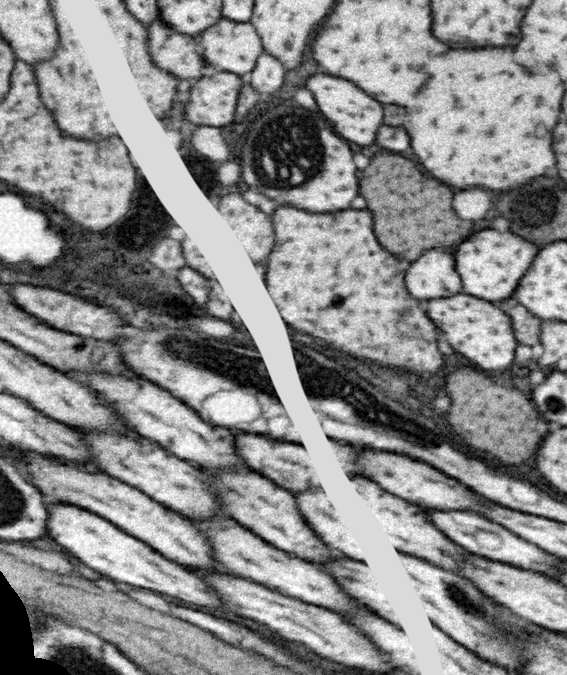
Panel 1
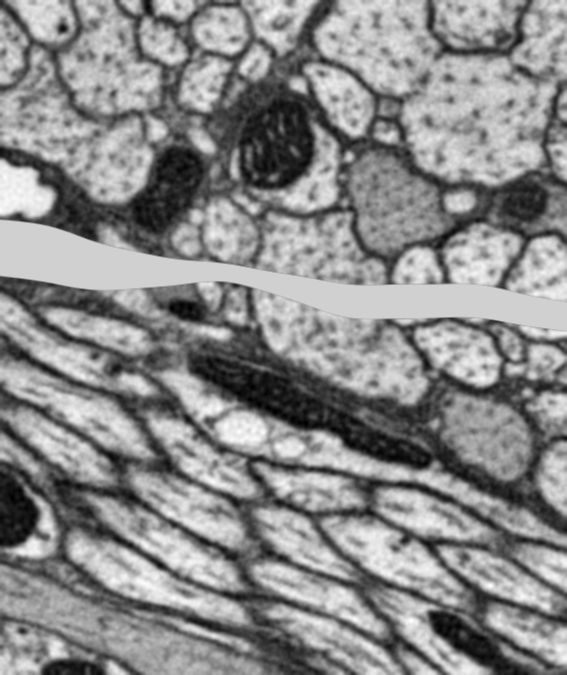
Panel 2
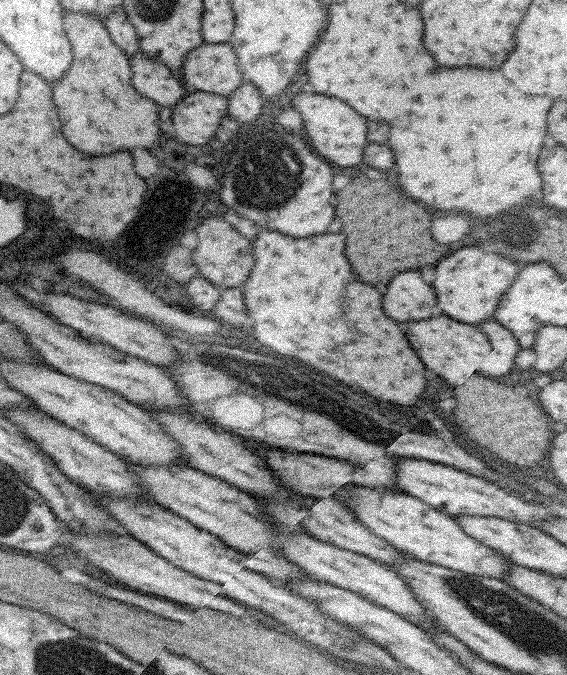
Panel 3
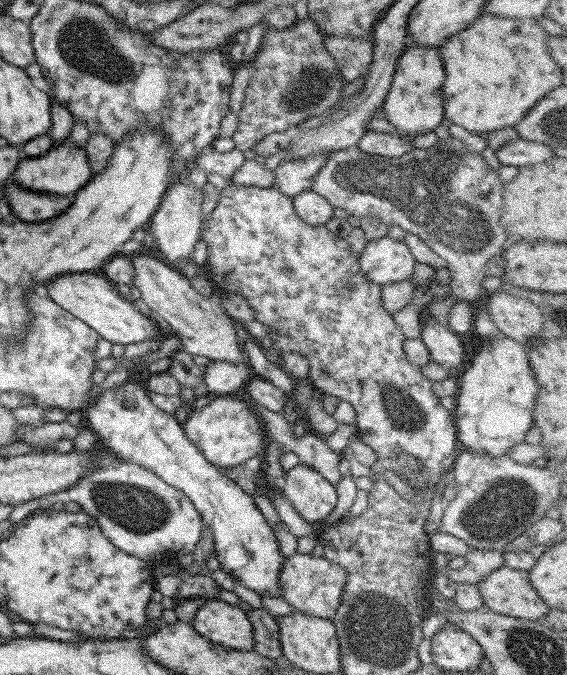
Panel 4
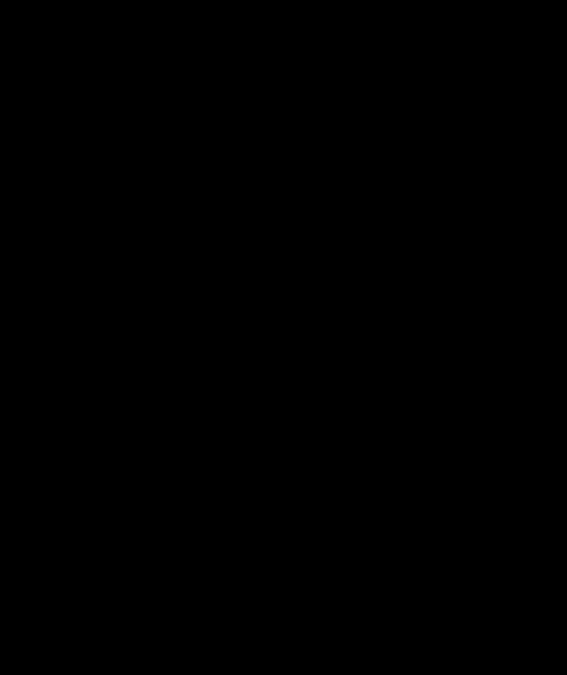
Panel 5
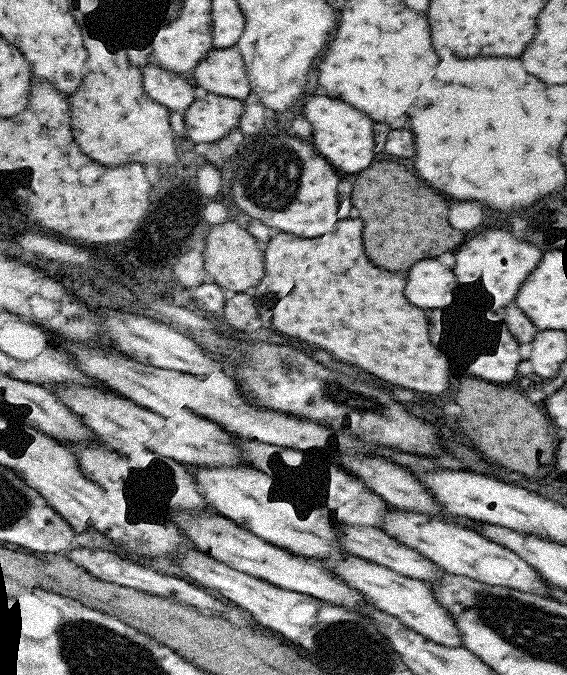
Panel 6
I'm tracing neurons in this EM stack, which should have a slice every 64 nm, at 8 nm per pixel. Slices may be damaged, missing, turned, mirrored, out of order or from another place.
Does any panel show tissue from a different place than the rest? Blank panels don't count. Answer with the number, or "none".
4

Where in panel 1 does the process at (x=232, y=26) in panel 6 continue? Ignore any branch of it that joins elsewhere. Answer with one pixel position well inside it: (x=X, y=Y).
(x=239, y=5)

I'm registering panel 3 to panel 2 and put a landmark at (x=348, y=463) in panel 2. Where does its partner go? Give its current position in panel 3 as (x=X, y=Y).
(x=341, y=448)

